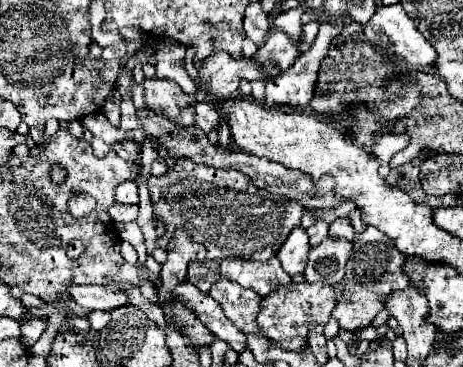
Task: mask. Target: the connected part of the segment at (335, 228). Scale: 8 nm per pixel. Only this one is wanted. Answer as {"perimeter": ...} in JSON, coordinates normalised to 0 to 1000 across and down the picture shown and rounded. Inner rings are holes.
{"perimeter":[[[728,594],[724,605],[711,610],[711,649],[762,654],[767,649],[767,627],[762,627],[762,616],[758,616],[758,605],[749,594]]]}

